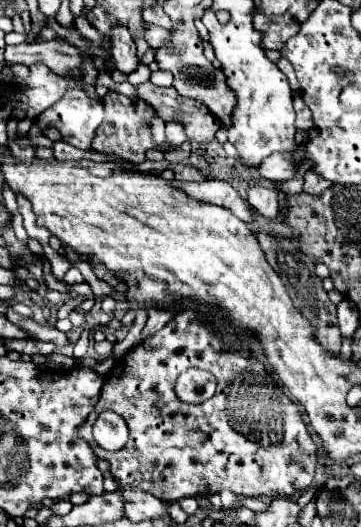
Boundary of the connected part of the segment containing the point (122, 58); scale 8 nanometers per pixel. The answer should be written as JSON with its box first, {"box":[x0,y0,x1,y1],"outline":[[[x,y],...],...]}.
{"box":[112,27,138,73],"outline":[[[114,27],[112,29],[112,57],[116,63],[116,69],[122,73],[132,73],[138,67],[138,57],[136,57],[136,45],[130,39],[130,33],[126,27]]]}

